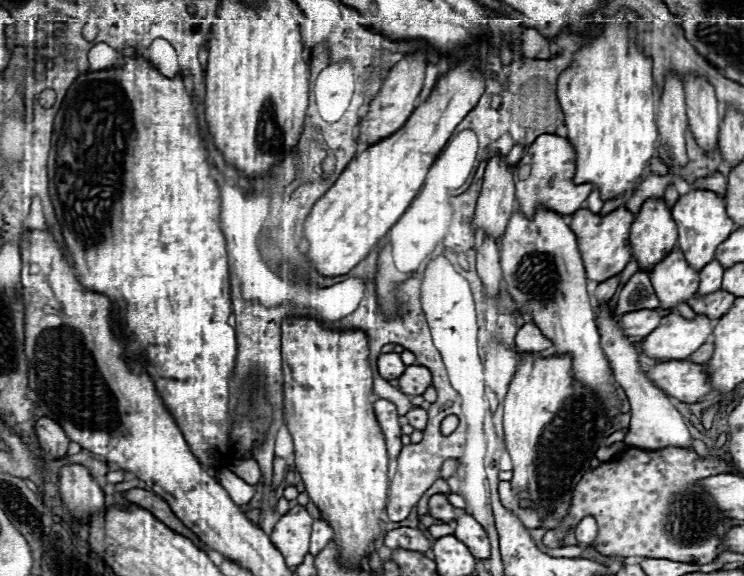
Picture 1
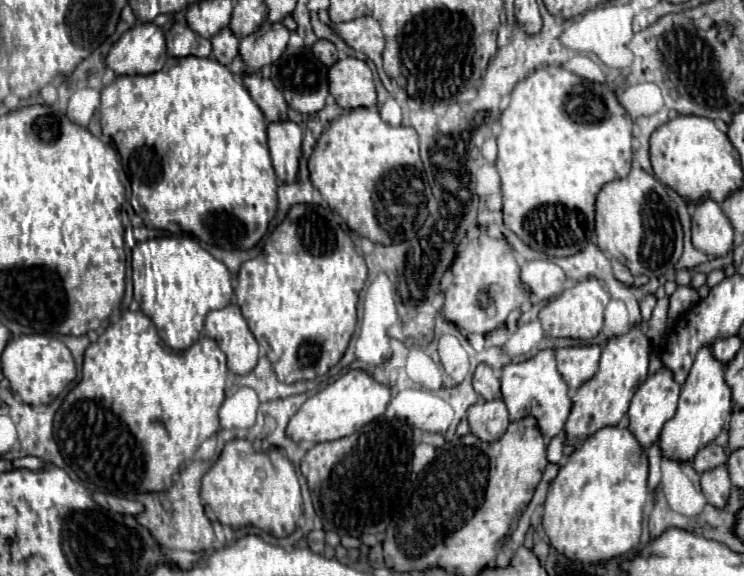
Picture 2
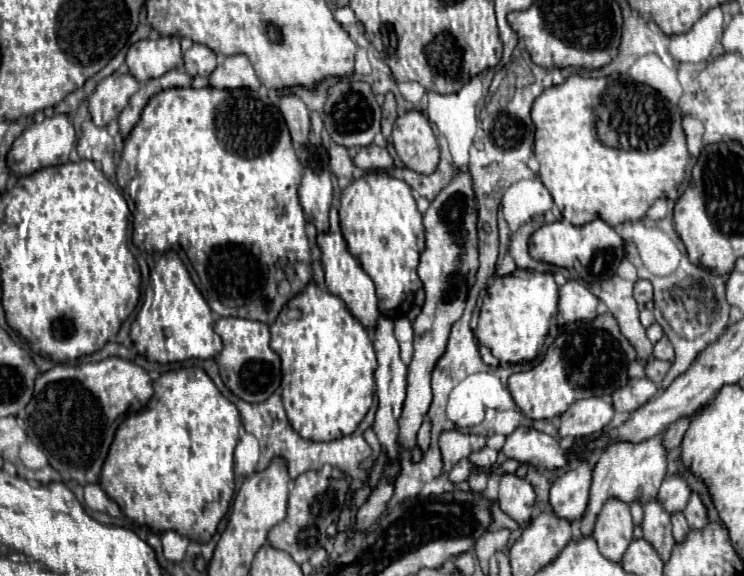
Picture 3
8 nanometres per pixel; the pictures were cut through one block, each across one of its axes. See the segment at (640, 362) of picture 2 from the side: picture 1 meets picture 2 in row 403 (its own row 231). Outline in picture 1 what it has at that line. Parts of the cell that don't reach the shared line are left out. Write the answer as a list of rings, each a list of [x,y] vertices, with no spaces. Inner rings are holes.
[[[580,208],[578,212],[574,212],[574,220],[572,220],[570,228],[576,234],[588,280],[604,282],[604,280],[620,274],[626,268],[626,264],[632,260],[632,248],[630,248],[630,240],[628,240],[632,222],[634,222],[634,214],[628,212],[626,208],[616,208],[606,216],[594,214],[586,208]]]

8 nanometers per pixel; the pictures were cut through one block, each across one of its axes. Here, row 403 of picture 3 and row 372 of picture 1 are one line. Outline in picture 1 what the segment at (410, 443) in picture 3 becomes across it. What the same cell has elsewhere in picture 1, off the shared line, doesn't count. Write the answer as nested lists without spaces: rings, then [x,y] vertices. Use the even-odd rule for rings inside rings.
[[[408,366],[404,376],[398,378],[400,390],[408,396],[420,396],[428,386],[432,386],[432,374],[424,366]]]

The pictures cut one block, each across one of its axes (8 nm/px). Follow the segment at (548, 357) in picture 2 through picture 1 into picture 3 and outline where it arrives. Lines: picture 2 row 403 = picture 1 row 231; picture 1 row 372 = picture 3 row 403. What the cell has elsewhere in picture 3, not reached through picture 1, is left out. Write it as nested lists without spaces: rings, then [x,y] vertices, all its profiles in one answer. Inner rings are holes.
[[[584,398],[576,400],[562,416],[562,426],[558,434],[562,438],[586,438],[590,434],[602,432],[614,416],[614,408],[604,398]]]

